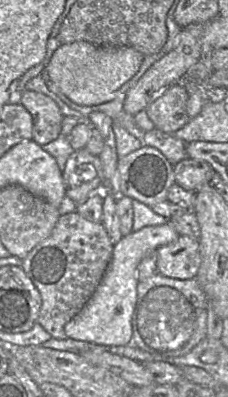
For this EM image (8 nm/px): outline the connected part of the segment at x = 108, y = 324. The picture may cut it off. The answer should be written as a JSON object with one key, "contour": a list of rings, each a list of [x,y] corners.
{"contour":[[[169,222],[158,226],[146,226],[123,236],[113,246],[111,260],[104,275],[89,300],[64,327],[69,339],[99,346],[123,346],[132,344],[132,315],[137,300],[136,269],[143,257],[177,239],[178,233]]]}

